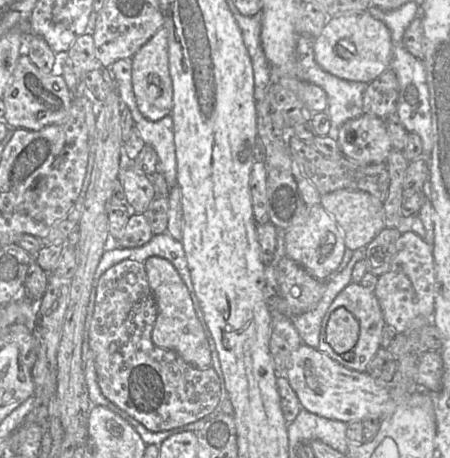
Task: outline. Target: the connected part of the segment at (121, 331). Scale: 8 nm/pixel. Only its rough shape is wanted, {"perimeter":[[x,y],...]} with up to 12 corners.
{"perimeter":[[144,263],[97,284],[102,394],[153,432],[211,413],[212,368],[153,343]]}

